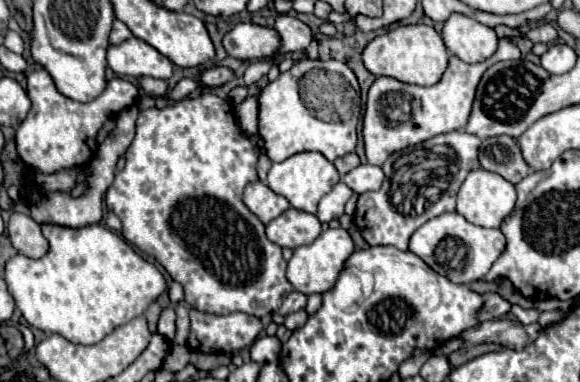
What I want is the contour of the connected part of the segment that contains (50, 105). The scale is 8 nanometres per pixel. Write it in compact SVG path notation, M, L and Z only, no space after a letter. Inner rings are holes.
M42 68L28 76L28 96L32 100L32 108L16 130L16 150L28 168L38 168L50 174L62 168L86 164L96 150L96 132L110 118L110 114L118 114L132 106L138 98L138 88L126 78L112 78L106 82L100 96L80 104L62 96L52 76Z

